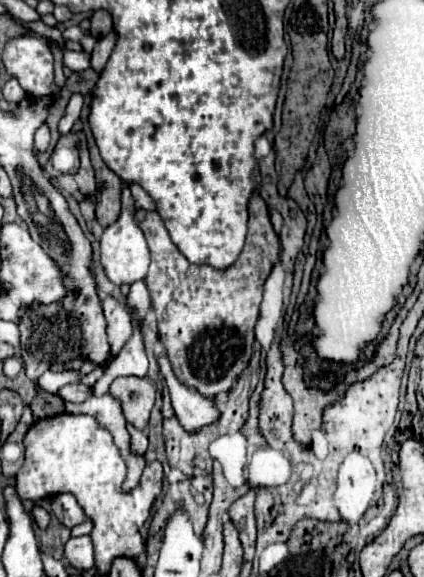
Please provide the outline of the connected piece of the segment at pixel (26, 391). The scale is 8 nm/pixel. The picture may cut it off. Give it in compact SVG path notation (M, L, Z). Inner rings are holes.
M22 361L22 370L17 376L17 382L22 382L21 389L17 391L23 400L25 405L29 405L33 400L36 392L33 382L26 376L24 370L24 361Z

